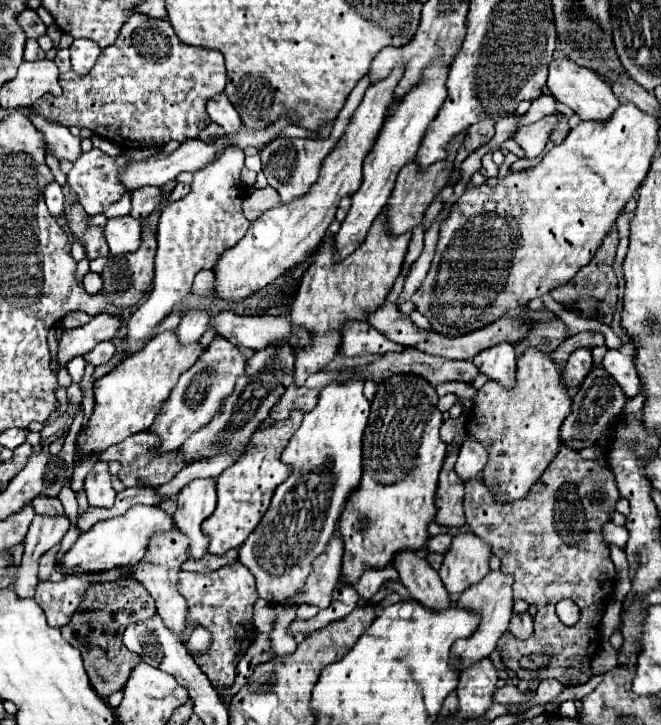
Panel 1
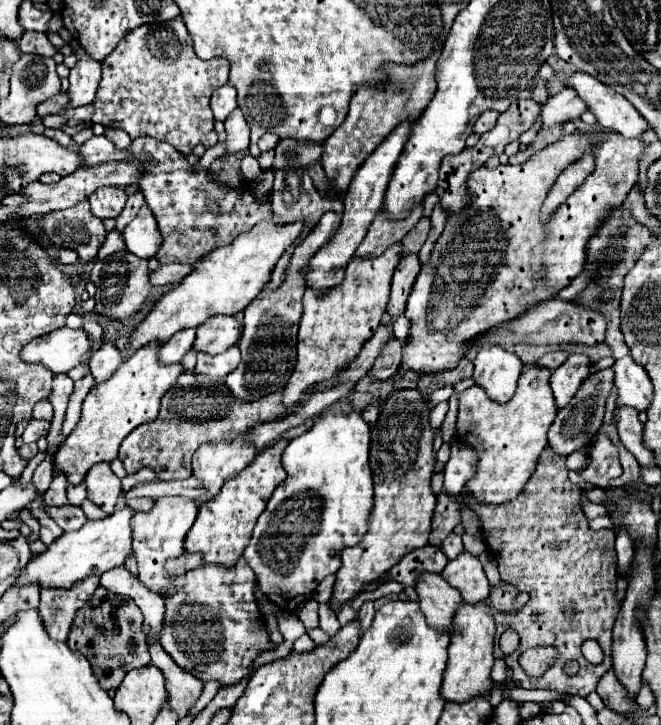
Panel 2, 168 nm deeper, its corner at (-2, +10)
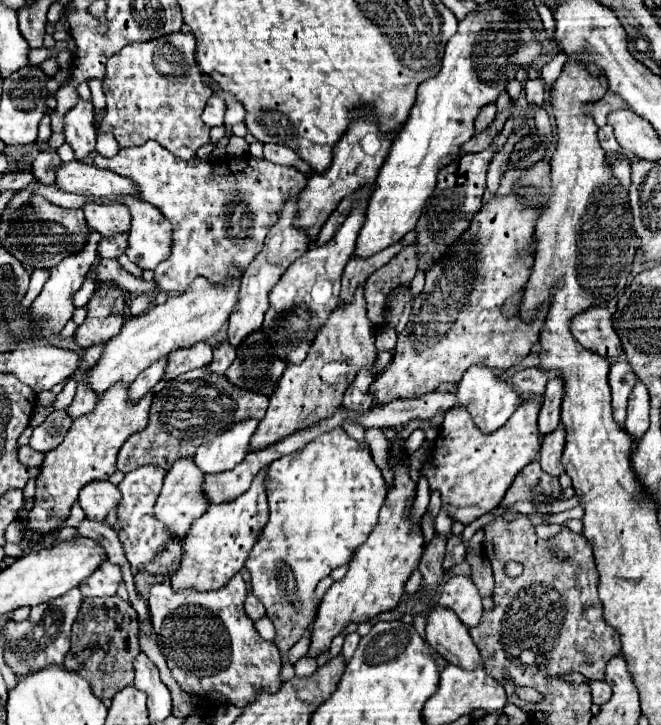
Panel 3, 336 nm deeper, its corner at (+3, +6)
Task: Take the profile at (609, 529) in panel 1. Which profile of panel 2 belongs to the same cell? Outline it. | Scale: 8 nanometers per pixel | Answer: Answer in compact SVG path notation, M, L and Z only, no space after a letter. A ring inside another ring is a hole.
M583 500L583 508L585 508L585 516L589 520L593 520L597 516L609 516L609 510L603 504L593 504L589 500Z

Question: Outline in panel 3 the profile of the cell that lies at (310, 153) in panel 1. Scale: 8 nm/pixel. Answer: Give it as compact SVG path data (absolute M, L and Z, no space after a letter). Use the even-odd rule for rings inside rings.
M296 198L288 200L288 204L284 206L284 212L280 214L278 224L268 232L266 242L262 252L256 256L256 260L252 260L252 264L248 266L248 270L244 272L242 278L242 286L240 286L240 296L238 296L238 304L228 320L228 342L238 348L240 342L250 334L256 332L264 320L264 312L268 310L268 292L272 290L272 286L276 284L276 280L280 280L280 276L286 272L286 268L300 258L306 250L308 250L308 236L302 230L296 230L292 226L296 218Z

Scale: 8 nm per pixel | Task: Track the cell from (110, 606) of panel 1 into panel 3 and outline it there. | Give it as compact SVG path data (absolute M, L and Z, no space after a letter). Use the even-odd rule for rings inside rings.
M118 596L110 598L86 598L80 606L78 618L72 626L72 648L66 656L64 668L80 674L100 700L112 700L122 688L134 680L132 660L138 656L138 614L128 602Z

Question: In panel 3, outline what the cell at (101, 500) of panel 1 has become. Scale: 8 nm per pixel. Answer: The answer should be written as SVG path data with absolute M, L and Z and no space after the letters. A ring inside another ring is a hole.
M92 482L80 492L80 506L88 520L102 522L120 502L120 490L110 482Z

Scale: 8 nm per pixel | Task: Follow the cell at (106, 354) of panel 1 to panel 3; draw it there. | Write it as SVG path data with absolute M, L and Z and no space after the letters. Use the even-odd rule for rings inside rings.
M80 380L80 382L78 382L78 390L76 390L76 396L74 396L74 402L66 408L66 414L68 414L72 420L76 420L76 418L80 418L80 416L90 414L90 412L94 410L96 402L98 402L98 396L86 386L84 380Z

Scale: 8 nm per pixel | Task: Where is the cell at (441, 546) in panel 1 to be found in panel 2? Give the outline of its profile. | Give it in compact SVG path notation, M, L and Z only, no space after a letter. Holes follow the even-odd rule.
M449 534L443 542L441 542L441 546L439 546L441 550L443 550L443 554L449 558L449 560L453 560L455 556L459 556L461 552L463 552L463 542L461 542L461 536L459 534Z

